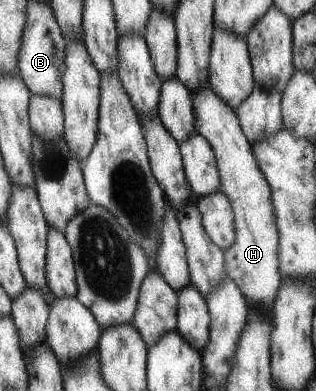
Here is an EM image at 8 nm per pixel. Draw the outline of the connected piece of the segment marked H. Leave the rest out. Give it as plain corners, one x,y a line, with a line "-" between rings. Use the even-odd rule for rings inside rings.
207,84
191,95
194,130
212,147
220,189
228,198
233,212
234,244
223,250
226,275
242,292
247,308
272,314
272,302
280,286
278,274
278,230
274,226
271,192
262,172
256,166
250,143
240,128
235,110
218,98

